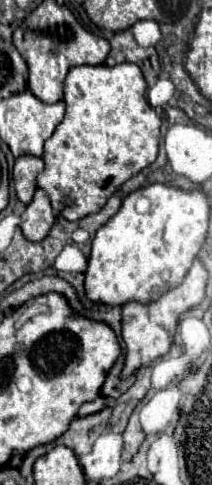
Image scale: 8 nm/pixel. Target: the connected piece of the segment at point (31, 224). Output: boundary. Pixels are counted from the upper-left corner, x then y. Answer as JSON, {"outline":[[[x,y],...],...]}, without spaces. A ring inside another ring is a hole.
{"outline":[[[37,188],[35,198],[27,204],[25,212],[21,214],[21,230],[29,240],[39,242],[49,234],[55,218],[57,216],[53,214],[47,194],[41,188]]]}

